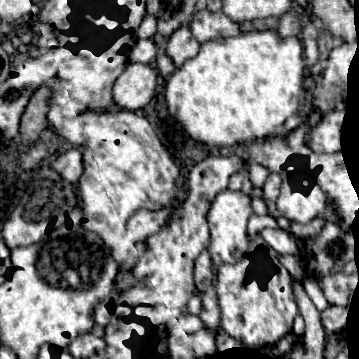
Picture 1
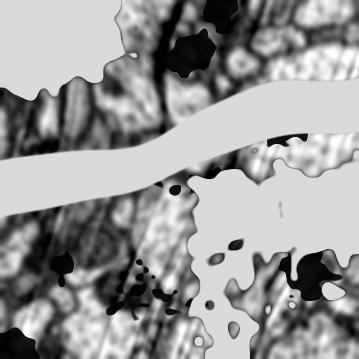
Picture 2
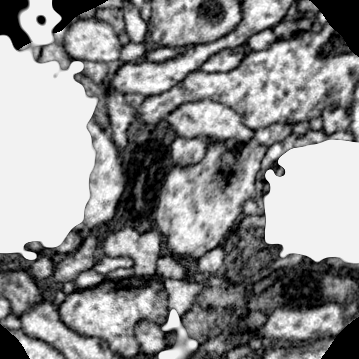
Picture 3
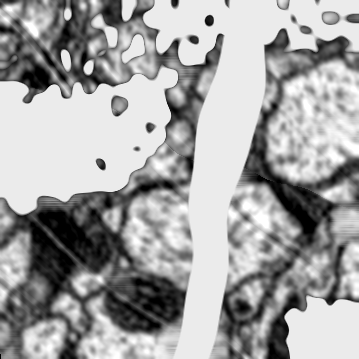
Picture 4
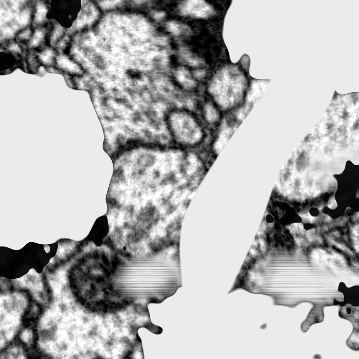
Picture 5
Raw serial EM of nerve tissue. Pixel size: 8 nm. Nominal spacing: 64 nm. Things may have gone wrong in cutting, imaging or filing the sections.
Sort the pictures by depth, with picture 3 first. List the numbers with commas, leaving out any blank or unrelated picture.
3, 2, 1, 4, 5

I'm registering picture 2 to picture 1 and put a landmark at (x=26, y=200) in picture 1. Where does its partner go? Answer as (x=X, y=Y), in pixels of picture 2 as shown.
(x=77, y=254)

